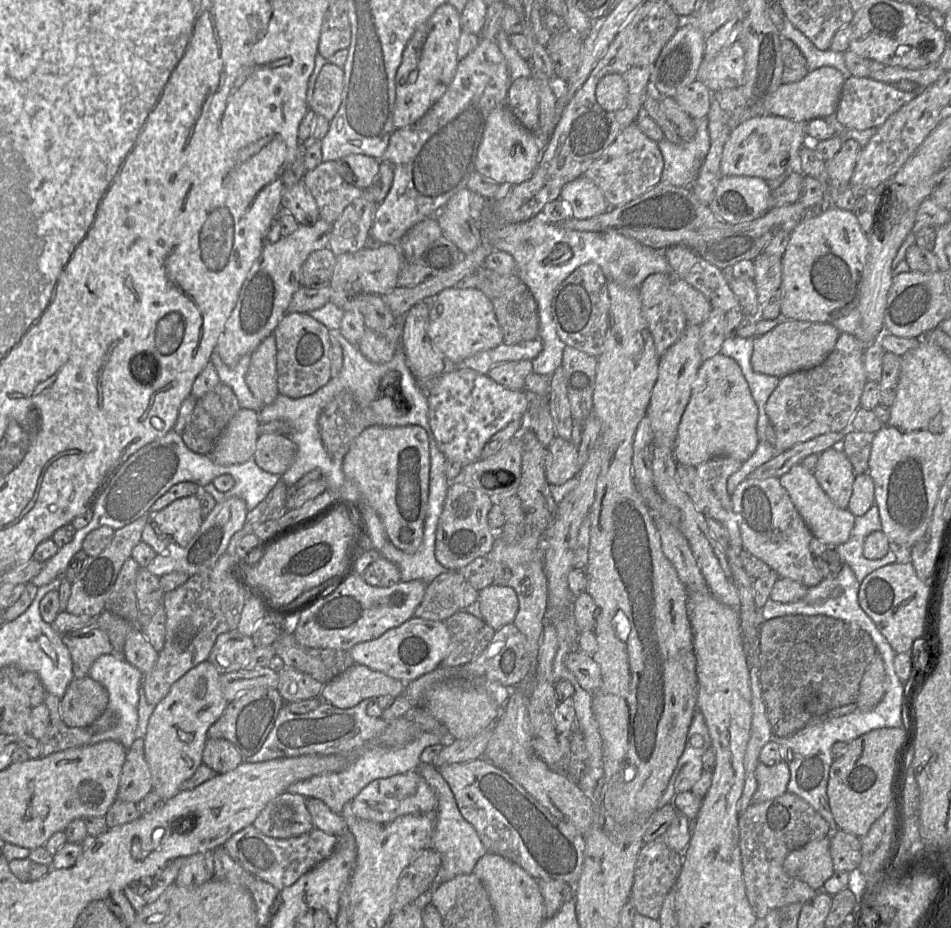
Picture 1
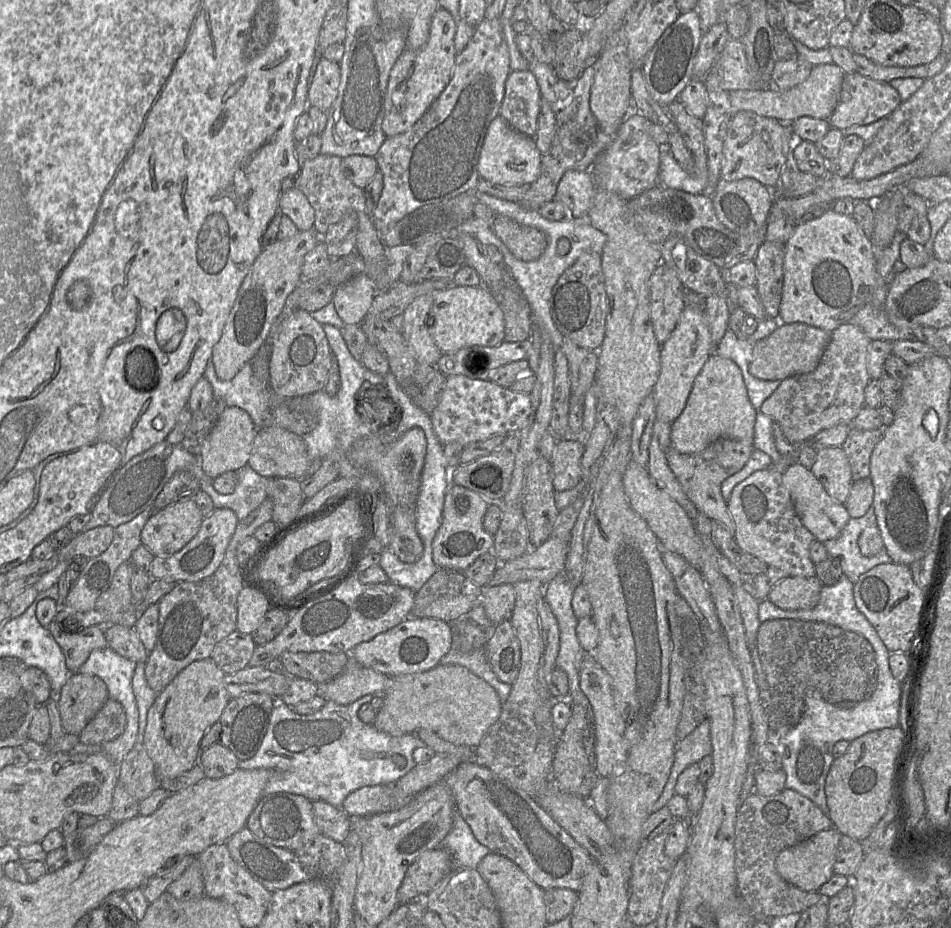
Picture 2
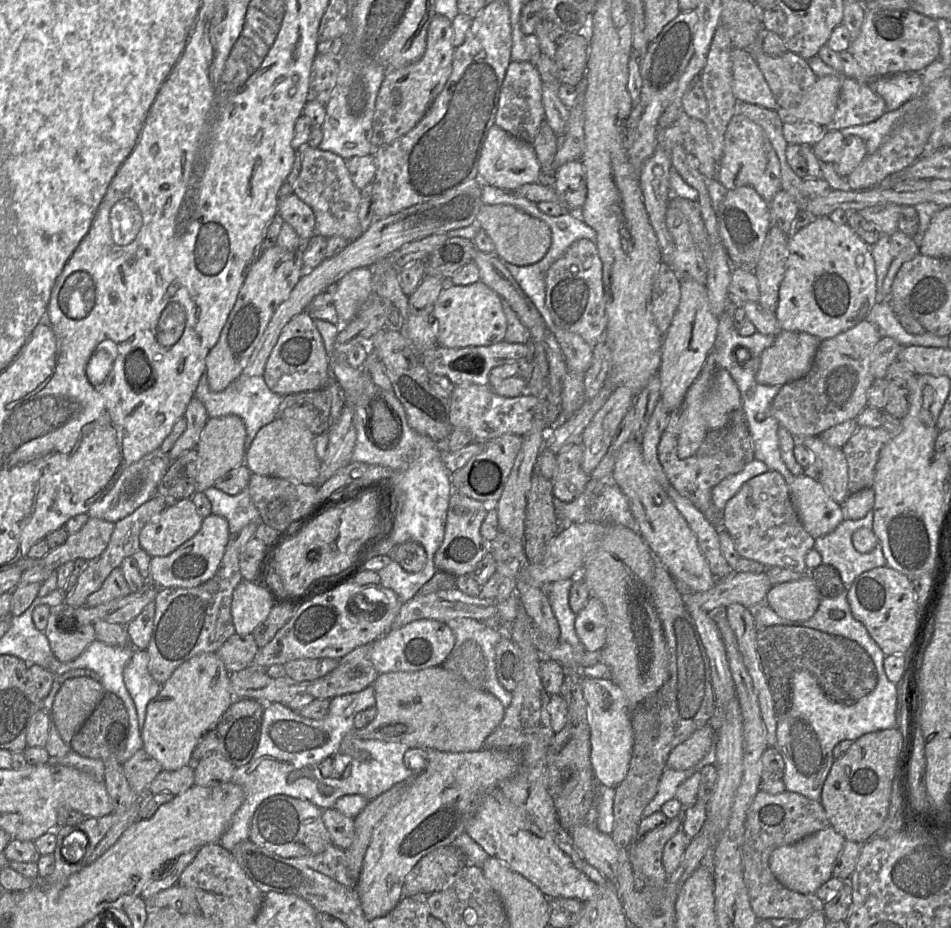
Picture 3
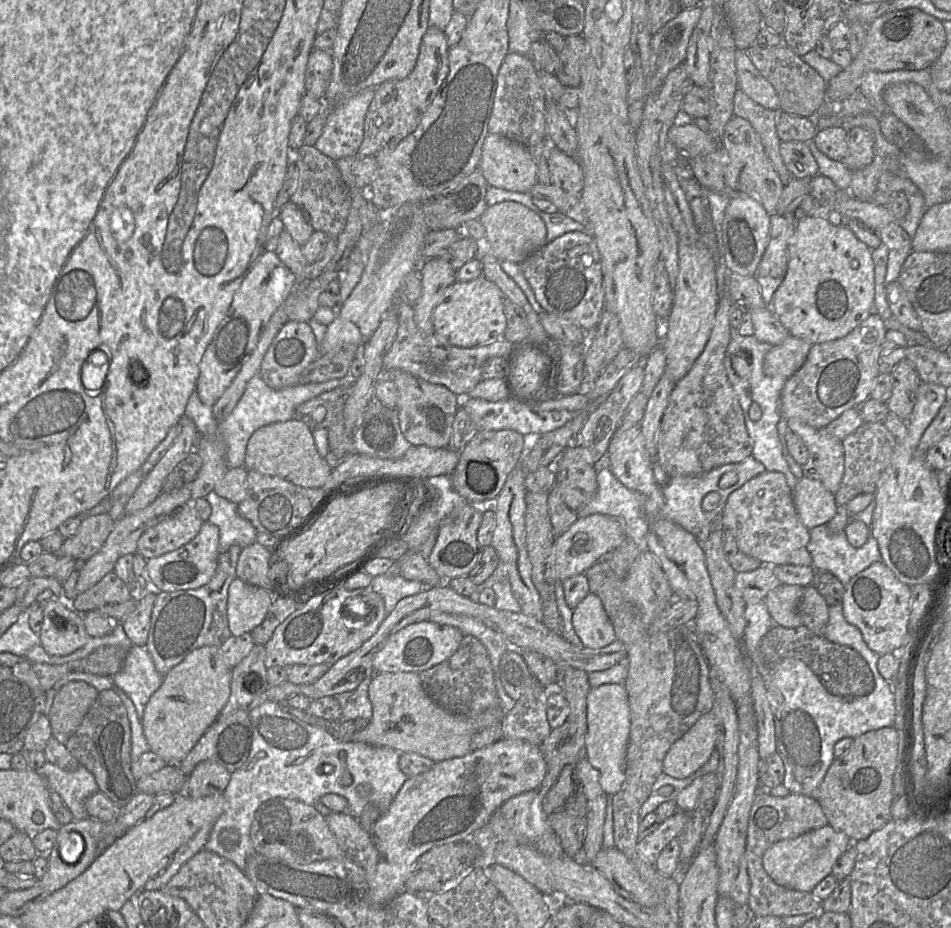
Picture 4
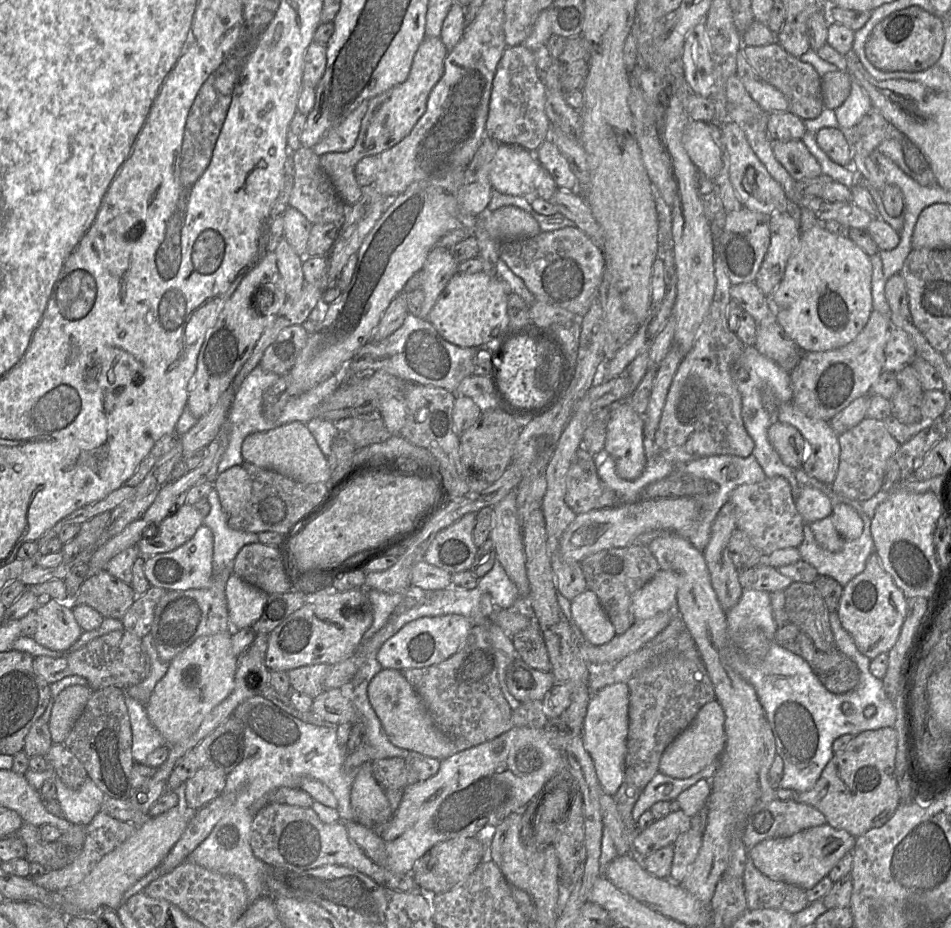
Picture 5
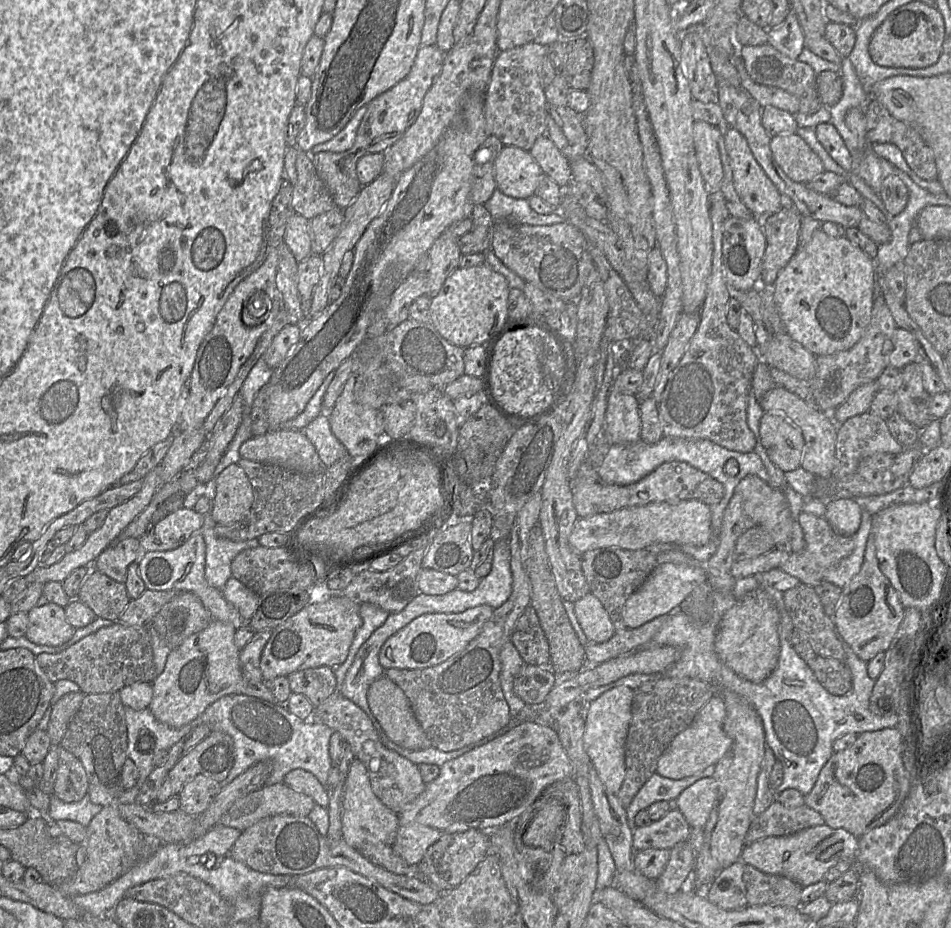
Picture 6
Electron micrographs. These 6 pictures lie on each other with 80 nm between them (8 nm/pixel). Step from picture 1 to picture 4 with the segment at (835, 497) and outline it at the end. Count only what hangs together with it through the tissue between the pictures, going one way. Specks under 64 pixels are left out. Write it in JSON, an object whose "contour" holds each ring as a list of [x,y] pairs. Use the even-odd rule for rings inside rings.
{"contour":[[[787,419],[789,430],[799,436],[808,450],[803,476],[818,480],[832,494],[840,488],[844,475],[844,449],[841,440],[825,428],[814,428],[797,419]]]}

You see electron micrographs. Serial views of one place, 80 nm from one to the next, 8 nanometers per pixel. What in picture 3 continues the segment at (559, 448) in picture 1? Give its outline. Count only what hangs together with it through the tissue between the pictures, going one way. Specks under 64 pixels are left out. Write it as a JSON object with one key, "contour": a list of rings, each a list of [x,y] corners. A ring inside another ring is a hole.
{"contour":[[[581,443],[567,444],[557,454],[553,478],[553,496],[563,502],[576,499],[586,488],[590,475],[582,468],[584,448]]]}

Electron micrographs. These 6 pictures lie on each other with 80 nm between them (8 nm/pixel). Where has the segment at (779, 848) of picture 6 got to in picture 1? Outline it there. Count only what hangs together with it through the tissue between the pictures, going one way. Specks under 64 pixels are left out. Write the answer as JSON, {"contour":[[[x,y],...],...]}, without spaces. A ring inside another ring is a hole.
{"contour":[[[830,836],[813,840],[806,845],[791,851],[784,860],[783,869],[787,875],[802,880],[815,891],[822,890],[824,883],[835,872],[830,855]]]}

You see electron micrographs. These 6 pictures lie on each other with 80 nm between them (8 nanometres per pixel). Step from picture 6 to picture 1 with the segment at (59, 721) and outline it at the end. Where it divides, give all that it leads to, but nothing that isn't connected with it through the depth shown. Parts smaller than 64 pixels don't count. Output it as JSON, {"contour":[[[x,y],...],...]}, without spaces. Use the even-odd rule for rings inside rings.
{"contour":[[[90,676],[73,678],[60,700],[61,719],[68,727],[89,727],[107,708],[107,690]]]}

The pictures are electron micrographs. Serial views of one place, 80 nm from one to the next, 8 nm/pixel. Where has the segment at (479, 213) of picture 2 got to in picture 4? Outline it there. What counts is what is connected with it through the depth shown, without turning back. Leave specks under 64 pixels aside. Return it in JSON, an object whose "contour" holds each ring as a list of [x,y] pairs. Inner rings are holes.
{"contour":[[[502,202],[488,206],[479,221],[485,229],[485,246],[499,261],[521,264],[547,243],[547,230],[543,220],[519,203]]]}

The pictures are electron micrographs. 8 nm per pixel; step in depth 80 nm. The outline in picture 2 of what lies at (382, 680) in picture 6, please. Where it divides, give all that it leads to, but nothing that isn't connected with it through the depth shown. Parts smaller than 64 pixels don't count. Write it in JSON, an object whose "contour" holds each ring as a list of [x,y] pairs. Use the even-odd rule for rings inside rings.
{"contour":[[[439,663],[425,672],[388,678],[383,706],[372,725],[392,736],[428,729],[454,745],[475,749],[499,719],[502,705],[497,692],[468,669]]]}

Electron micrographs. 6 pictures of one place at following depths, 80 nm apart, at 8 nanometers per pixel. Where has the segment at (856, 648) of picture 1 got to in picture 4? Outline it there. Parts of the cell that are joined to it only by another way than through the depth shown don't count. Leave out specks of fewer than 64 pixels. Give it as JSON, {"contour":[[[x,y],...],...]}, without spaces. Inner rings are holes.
{"contour":[[[774,625],[761,641],[761,653],[768,668],[774,668],[787,658],[804,662],[815,673],[831,694],[844,699],[855,699],[870,694],[875,688],[873,673],[855,649],[829,641],[813,633],[806,626],[794,628]]]}

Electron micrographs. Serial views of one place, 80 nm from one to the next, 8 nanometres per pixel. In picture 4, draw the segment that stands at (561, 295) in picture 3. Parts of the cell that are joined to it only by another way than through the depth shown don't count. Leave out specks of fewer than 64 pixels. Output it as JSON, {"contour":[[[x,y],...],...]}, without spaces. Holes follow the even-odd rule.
{"contour":[[[590,231],[568,232],[547,242],[520,267],[536,300],[546,312],[574,322],[585,332],[596,329],[605,305],[601,257]]]}

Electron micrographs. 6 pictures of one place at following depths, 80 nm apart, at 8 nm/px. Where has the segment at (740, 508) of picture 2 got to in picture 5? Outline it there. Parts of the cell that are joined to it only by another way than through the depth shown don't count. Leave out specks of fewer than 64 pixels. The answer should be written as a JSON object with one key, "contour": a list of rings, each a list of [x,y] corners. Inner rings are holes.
{"contour":[[[780,476],[743,484],[730,495],[737,529],[746,533],[752,544],[764,555],[785,548],[798,548],[804,539],[804,521],[796,509],[789,482]]]}

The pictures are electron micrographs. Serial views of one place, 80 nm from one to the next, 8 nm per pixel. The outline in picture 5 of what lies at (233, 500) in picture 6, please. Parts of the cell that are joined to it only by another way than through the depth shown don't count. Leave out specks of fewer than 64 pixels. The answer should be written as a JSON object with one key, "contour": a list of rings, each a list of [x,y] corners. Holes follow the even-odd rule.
{"contour":[[[241,465],[232,466],[218,474],[214,488],[228,517],[237,515],[245,507],[252,493],[251,481]]]}

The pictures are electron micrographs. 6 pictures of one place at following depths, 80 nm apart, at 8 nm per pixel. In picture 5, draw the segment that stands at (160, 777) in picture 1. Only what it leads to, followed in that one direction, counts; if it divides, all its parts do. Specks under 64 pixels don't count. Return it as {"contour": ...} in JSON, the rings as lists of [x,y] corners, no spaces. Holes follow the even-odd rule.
{"contour":[[[230,631],[198,637],[170,661],[166,674],[157,682],[145,708],[166,746],[193,735],[206,715],[233,691],[237,656],[232,651],[231,639]]]}

